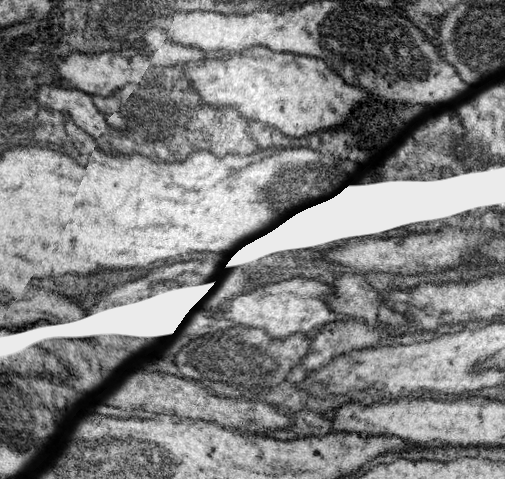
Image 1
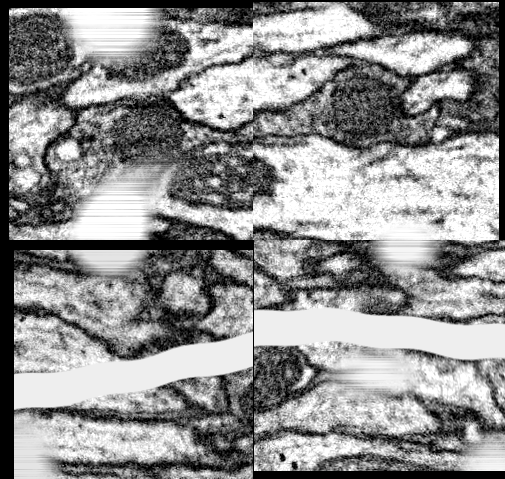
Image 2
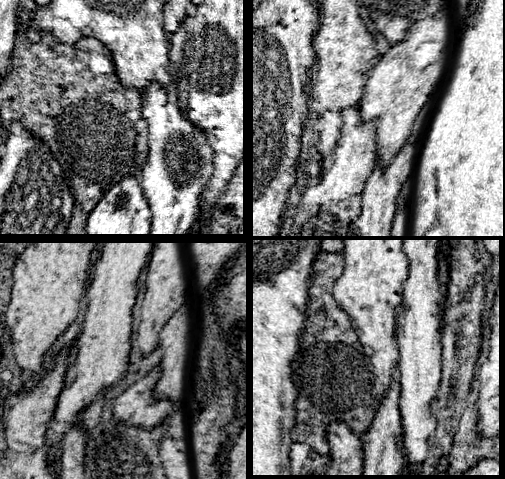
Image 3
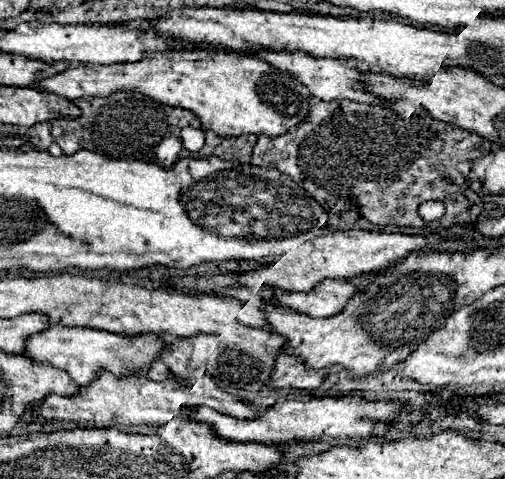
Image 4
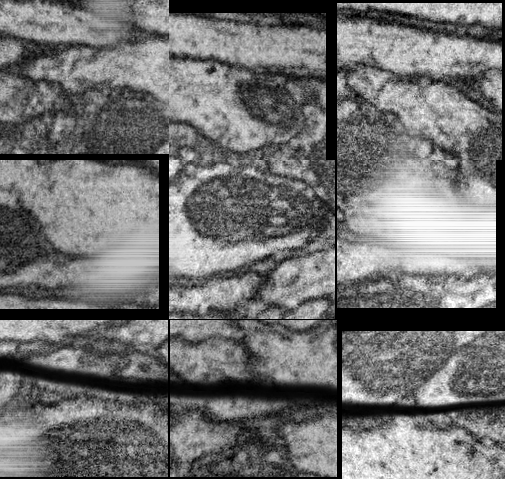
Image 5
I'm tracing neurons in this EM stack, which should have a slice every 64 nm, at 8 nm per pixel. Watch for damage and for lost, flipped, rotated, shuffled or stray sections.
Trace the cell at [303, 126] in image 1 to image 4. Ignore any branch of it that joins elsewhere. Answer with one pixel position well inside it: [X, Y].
[234, 94]

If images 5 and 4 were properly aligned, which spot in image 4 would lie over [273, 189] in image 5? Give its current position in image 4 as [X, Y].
[261, 187]

